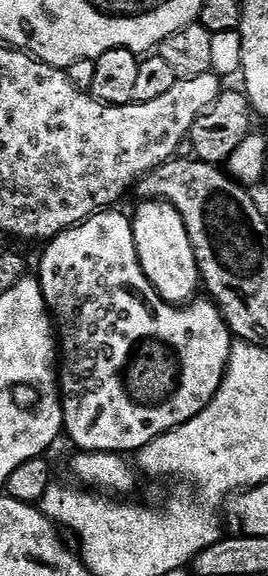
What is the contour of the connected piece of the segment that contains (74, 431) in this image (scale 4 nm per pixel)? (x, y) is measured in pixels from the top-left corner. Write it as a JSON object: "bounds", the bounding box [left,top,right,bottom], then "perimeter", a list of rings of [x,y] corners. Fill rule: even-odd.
{"bounds":[37,208,232,455],"perimeter":[[[107,208],[97,214],[93,214],[92,217],[86,219],[79,226],[73,226],[68,228],[64,232],[60,232],[49,242],[45,243],[44,249],[46,250],[42,254],[42,263],[39,264],[37,273],[40,275],[40,281],[42,284],[42,291],[44,292],[44,300],[46,301],[46,307],[49,308],[52,315],[52,321],[56,327],[56,338],[60,343],[60,389],[62,391],[62,421],[64,423],[65,437],[70,437],[72,441],[78,445],[77,449],[82,452],[89,452],[92,454],[121,454],[125,455],[126,450],[131,452],[137,452],[143,450],[148,443],[152,440],[156,440],[161,434],[167,434],[169,430],[175,430],[176,427],[182,426],[188,420],[192,420],[196,415],[211,402],[216,396],[216,392],[220,388],[222,383],[222,377],[226,374],[226,365],[230,359],[230,348],[232,345],[232,335],[230,329],[226,326],[225,320],[222,318],[222,314],[219,312],[218,307],[214,305],[213,301],[205,300],[206,302],[198,302],[199,300],[191,300],[185,304],[178,305],[172,302],[166,302],[156,292],[156,288],[148,280],[148,276],[144,276],[144,272],[140,268],[140,260],[138,259],[138,253],[136,252],[136,244],[134,243],[134,236],[132,233],[132,222],[129,217],[126,218],[122,214],[117,214],[117,209]]]}

